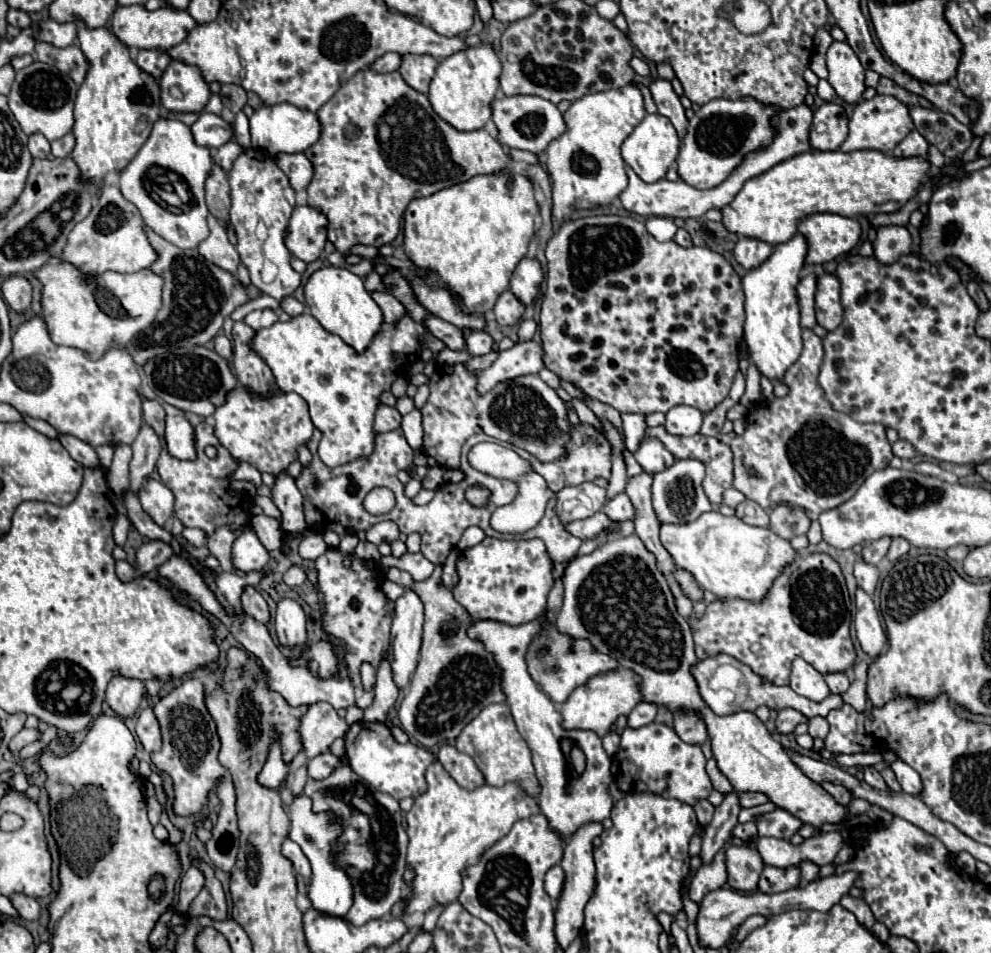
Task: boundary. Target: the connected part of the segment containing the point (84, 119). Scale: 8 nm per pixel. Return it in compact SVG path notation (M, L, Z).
M77 21L79 41L85 41L85 57L89 71L77 91L75 101L75 147L71 159L79 165L79 179L99 185L105 183L109 171L121 173L131 157L147 141L153 123L159 119L159 83L143 73L129 55L129 49L115 39L107 27L87 29Z

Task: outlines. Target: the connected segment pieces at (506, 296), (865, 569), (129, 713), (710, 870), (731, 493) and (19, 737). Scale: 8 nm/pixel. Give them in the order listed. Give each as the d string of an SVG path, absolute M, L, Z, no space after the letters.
M503 291L495 303L493 315L499 325L515 325L523 315L523 305L517 301L517 297L511 291Z
M857 559L857 563L855 563L855 579L857 579L857 585L859 585L865 593L873 595L873 591L875 591L875 587L877 587L879 571L877 571L877 567L865 563L863 559Z
M113 677L109 681L105 701L119 717L131 719L135 715L135 711L139 709L143 693L145 693L145 689L143 689L141 681L127 679L127 677Z
M727 841L727 845L723 845L723 849L719 849L719 853L713 857L711 863L703 863L697 873L693 875L691 881L691 889L689 889L689 897L695 903L701 903L701 899L711 893L711 889L721 889L727 883L727 867L725 867L725 851L731 847L731 841Z
M731 487L731 489L727 489L727 491L725 491L725 495L723 495L723 503L725 503L725 505L729 505L729 507L737 507L737 505L739 505L739 503L743 503L745 499L747 499L747 497L745 497L743 493L739 493L737 489L733 489L733 487Z
M21 729L21 731L11 739L9 749L17 755L27 743L31 743L31 741L35 741L35 739L39 739L39 731L37 731L37 729Z

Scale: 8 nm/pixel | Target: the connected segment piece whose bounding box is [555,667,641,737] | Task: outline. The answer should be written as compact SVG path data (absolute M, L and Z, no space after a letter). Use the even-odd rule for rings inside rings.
M623 667L611 673L593 677L587 685L577 687L571 693L571 697L563 701L563 705L555 705L555 709L559 709L563 717L563 729L591 729L593 733L599 733L599 737L603 737L609 731L609 727L617 721L619 715L629 715L631 709L639 703L641 695L637 691L637 683L639 683L639 677L633 671Z

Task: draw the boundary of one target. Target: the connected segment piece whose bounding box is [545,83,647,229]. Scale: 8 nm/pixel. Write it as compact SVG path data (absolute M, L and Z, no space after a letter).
M633 83L619 89L593 93L571 103L571 107L563 113L567 131L555 141L551 141L551 145L545 151L545 165L553 179L553 211L551 211L553 229L559 229L561 221L565 221L575 209L591 209L597 205L609 205L613 199L619 197L619 193L627 187L625 161L621 159L619 147L629 137L629 133L643 121L645 115L647 113L643 107L643 97L639 93L639 87L635 87Z

